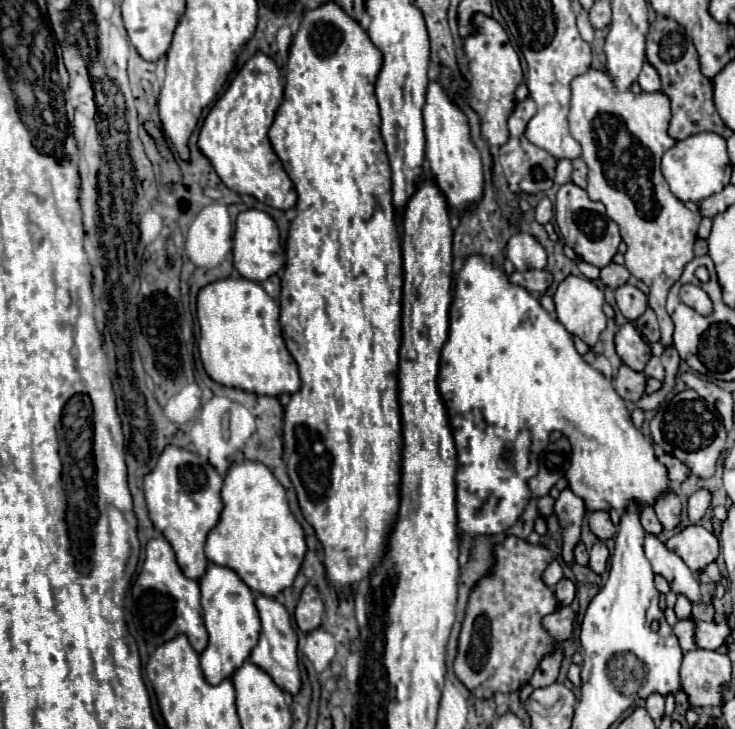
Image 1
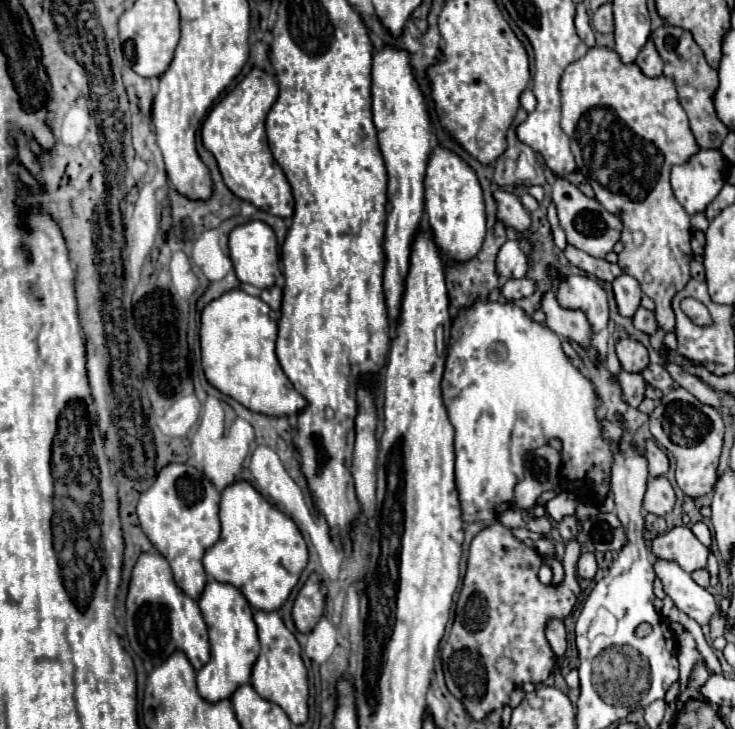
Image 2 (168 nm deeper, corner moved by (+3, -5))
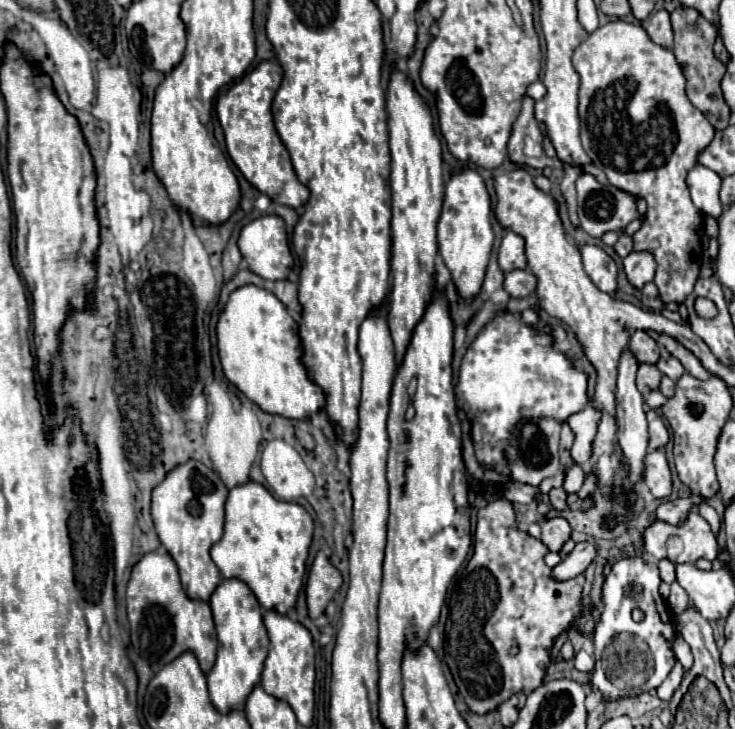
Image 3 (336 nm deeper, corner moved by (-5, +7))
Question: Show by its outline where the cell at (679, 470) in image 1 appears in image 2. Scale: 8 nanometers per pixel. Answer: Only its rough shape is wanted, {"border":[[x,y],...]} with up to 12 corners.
{"border":[[646,440],[652,476],[668,472],[668,456],[654,440]]}

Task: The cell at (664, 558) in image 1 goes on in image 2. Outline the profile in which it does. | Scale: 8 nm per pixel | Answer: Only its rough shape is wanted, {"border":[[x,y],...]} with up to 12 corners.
{"border":[[656,560],[664,592],[700,626],[718,604],[678,564]]}

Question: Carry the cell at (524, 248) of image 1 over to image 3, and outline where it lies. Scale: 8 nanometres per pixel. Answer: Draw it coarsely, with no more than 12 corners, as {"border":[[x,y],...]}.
{"border":[[508,232],[498,250],[504,272],[524,270],[524,238]]}

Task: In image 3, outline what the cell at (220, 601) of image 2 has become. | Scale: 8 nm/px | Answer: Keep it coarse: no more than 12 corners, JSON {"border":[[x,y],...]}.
{"border":[[246,582],[210,596],[218,658],[206,674],[220,712],[242,710],[270,646]]}

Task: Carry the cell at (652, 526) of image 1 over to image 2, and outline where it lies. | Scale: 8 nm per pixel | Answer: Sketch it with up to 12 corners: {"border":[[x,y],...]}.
{"border":[[648,514],[646,528],[652,534],[666,530],[666,520]]}

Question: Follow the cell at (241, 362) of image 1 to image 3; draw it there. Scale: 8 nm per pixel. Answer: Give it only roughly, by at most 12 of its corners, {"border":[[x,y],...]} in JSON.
{"border":[[266,288],[218,316],[224,376],[264,412],[324,408],[298,324]]}

